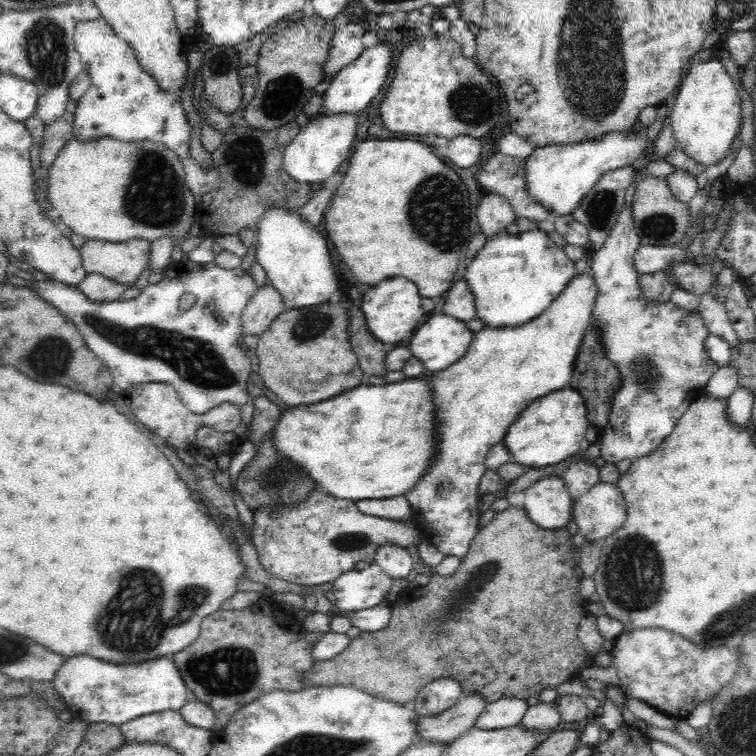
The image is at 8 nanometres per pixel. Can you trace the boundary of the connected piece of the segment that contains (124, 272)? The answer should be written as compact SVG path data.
M137 238L122 244L87 240L79 248L79 254L87 274L97 273L132 287L148 267L149 244L147 240Z

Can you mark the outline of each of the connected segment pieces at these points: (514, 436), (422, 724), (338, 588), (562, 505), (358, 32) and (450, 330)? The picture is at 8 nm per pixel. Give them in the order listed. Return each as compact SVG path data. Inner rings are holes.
M569 387L534 400L508 428L504 444L516 463L529 469L539 469L581 452L586 446L585 433L588 425L585 401L576 390Z
M478 692L462 694L448 710L434 716L421 717L417 721L418 738L428 740L429 743L450 744L476 727L478 716L488 704L484 695Z
M375 561L363 570L348 570L333 582L338 614L352 614L384 602L391 578Z
M547 474L525 490L523 507L538 526L555 529L565 527L571 520L572 503L564 479L556 474Z
M354 22L337 29L331 40L328 61L324 64L325 76L337 73L360 56L366 31L363 25Z
M436 314L414 334L410 351L424 363L428 374L440 372L464 357L474 334L464 322Z

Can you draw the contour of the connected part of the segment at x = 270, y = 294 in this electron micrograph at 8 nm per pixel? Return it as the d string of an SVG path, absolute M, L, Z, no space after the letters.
M266 282L256 290L244 309L241 320L245 333L262 335L262 332L284 311L281 295L270 282Z

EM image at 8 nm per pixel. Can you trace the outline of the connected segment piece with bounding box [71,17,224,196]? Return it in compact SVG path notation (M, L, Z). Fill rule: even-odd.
M102 17L98 20L82 21L75 26L75 49L80 54L80 61L84 65L84 69L88 71L91 80L91 87L77 100L75 108L73 127L71 135L78 141L102 140L104 137L111 137L112 140L120 140L124 142L140 142L140 140L150 140L155 143L162 143L172 152L179 156L180 162L183 164L186 183L192 189L195 195L204 196L216 188L220 188L220 184L224 184L224 180L220 179L220 173L216 171L216 167L202 167L200 163L190 153L190 125L186 122L186 117L182 113L180 106L180 96L171 92L164 92L159 85L148 76L147 72L140 68L140 64L136 61L136 53L131 49L131 45L126 40L122 40L116 36L112 29L108 26L106 20Z

